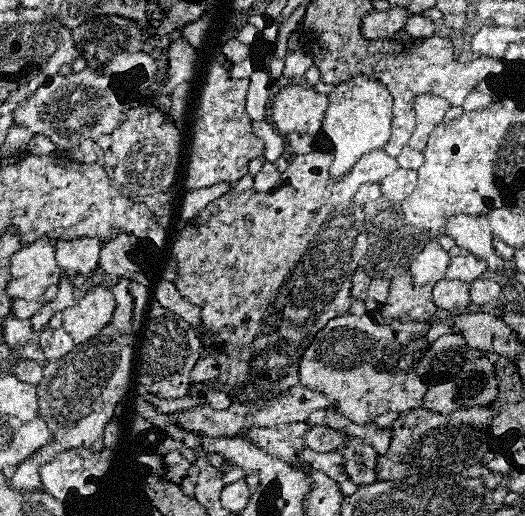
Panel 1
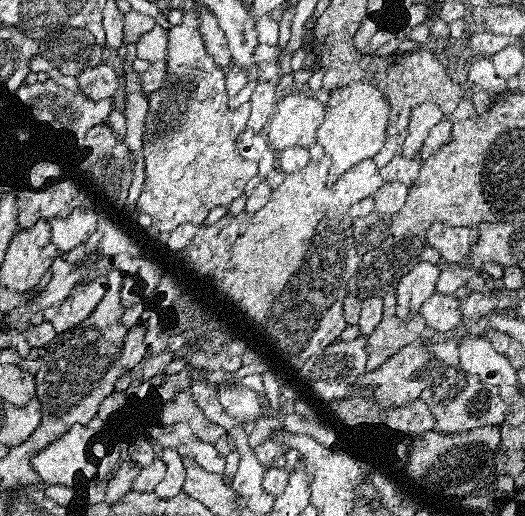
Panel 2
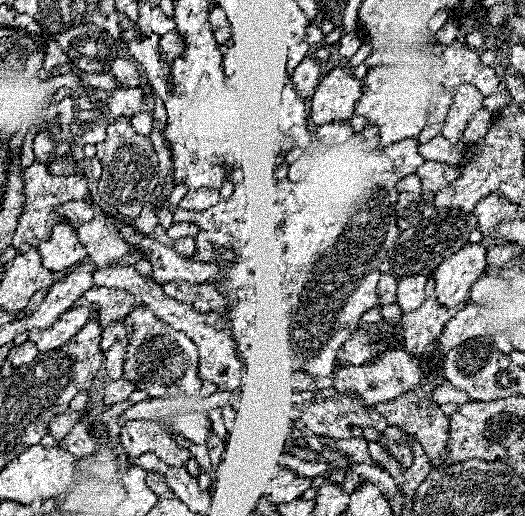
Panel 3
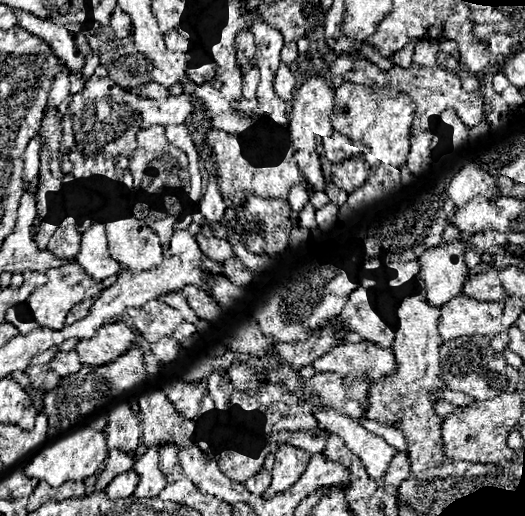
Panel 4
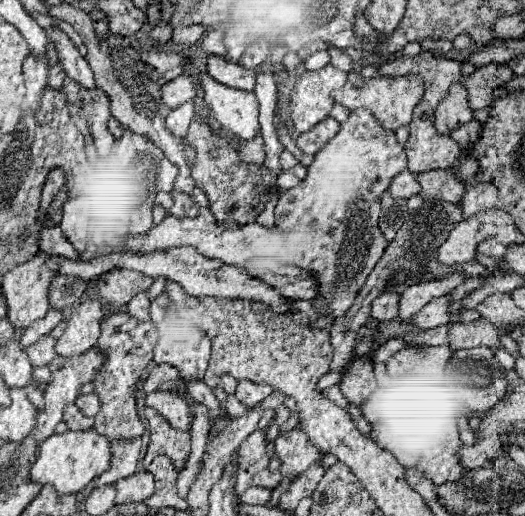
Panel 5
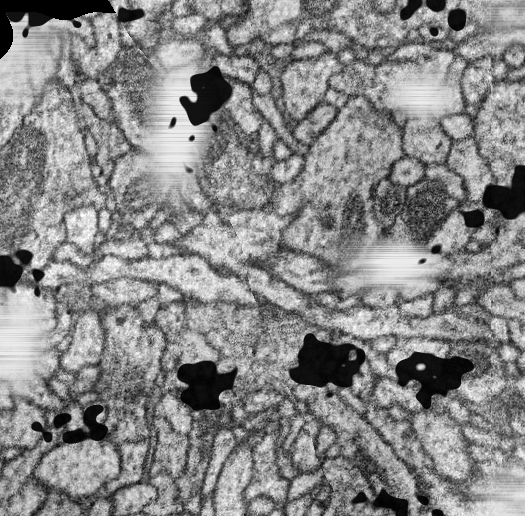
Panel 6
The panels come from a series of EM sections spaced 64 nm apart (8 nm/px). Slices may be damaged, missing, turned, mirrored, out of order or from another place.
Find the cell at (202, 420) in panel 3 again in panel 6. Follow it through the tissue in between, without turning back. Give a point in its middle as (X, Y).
(174, 409)

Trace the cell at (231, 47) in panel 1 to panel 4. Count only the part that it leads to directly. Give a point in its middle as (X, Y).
(252, 77)

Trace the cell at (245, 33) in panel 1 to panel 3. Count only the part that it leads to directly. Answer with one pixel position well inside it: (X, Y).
(316, 38)

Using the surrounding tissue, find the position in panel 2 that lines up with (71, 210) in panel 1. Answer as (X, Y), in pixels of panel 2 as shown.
(64, 188)

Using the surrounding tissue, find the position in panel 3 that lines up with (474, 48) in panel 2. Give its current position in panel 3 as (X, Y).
(506, 33)

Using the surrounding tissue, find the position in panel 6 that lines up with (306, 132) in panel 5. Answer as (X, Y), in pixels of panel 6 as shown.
(301, 122)

